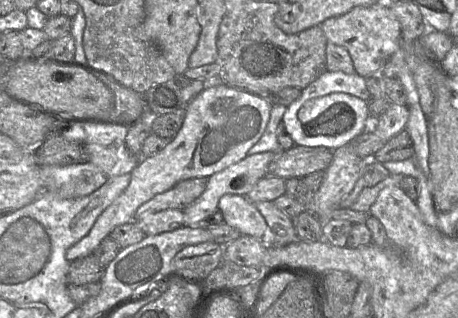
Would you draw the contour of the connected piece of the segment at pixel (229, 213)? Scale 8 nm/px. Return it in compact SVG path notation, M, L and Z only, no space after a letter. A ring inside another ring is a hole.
M225 194L218 204L224 222L237 229L242 235L257 239L269 236L269 226L265 218L246 196Z

